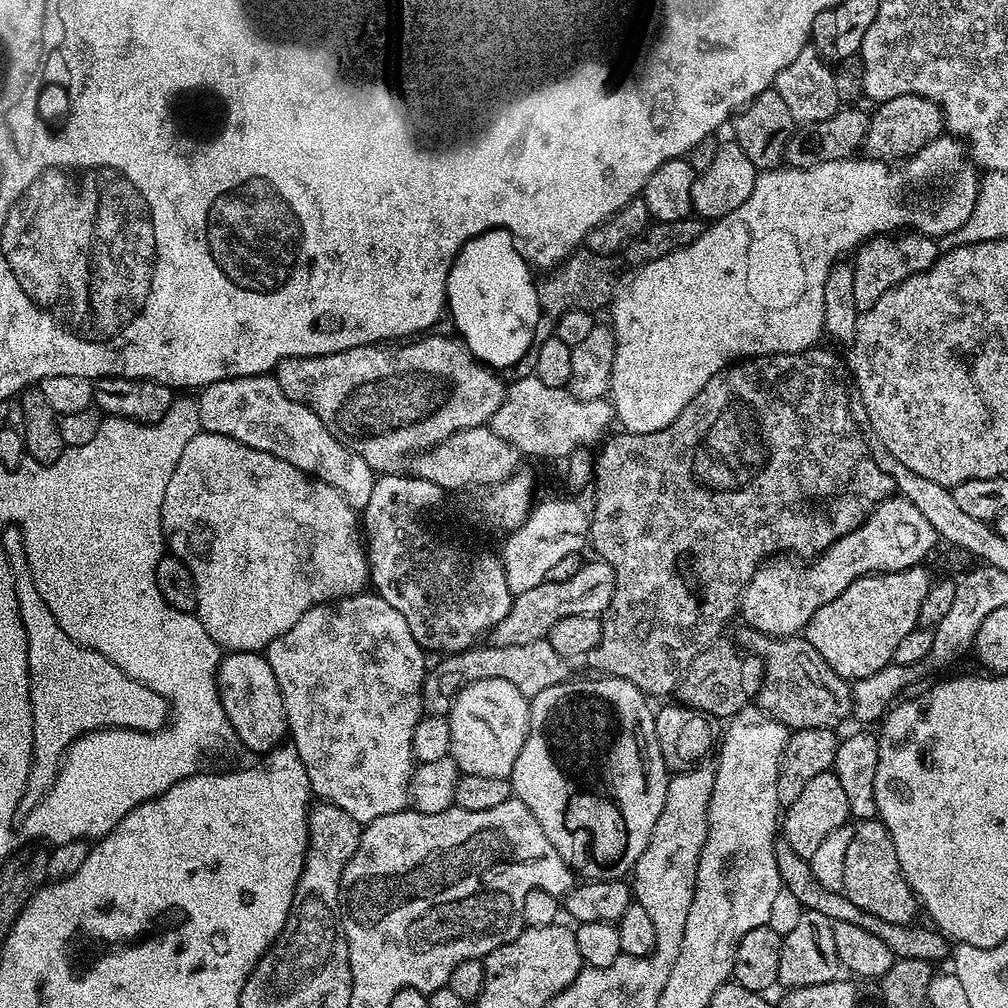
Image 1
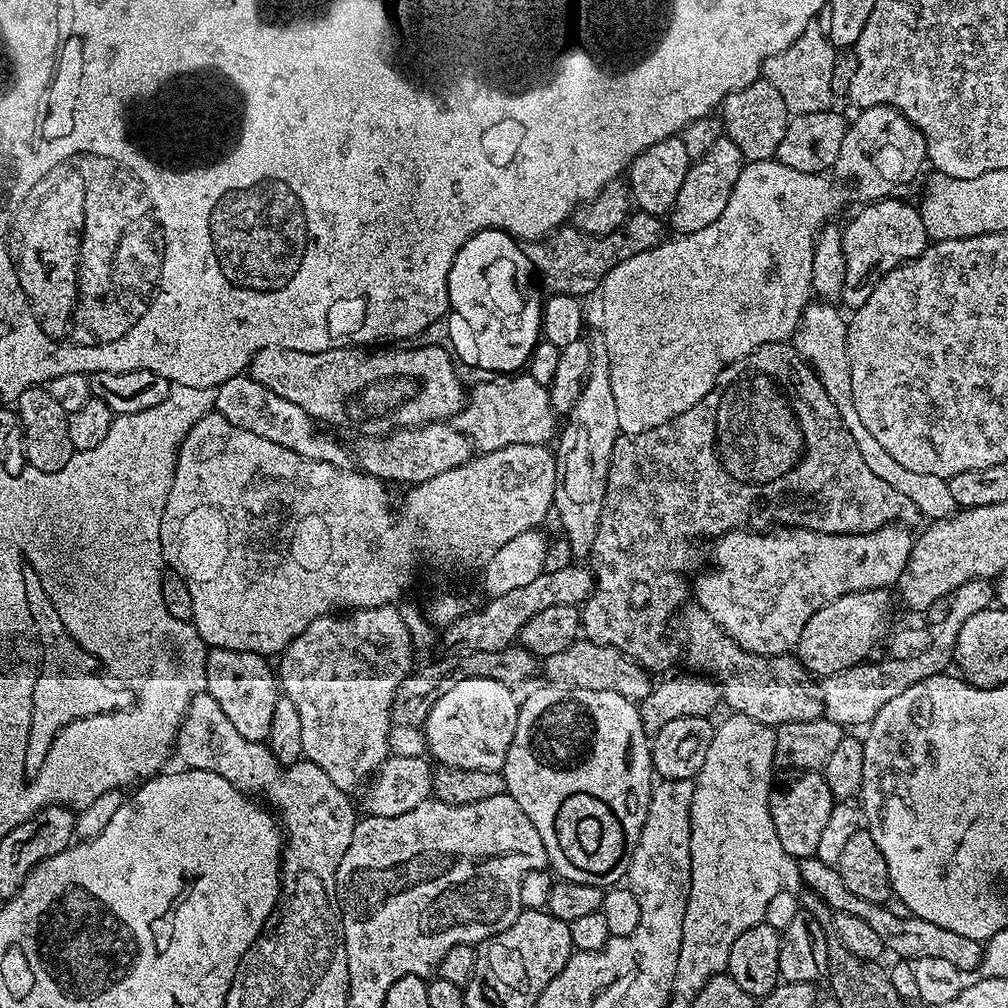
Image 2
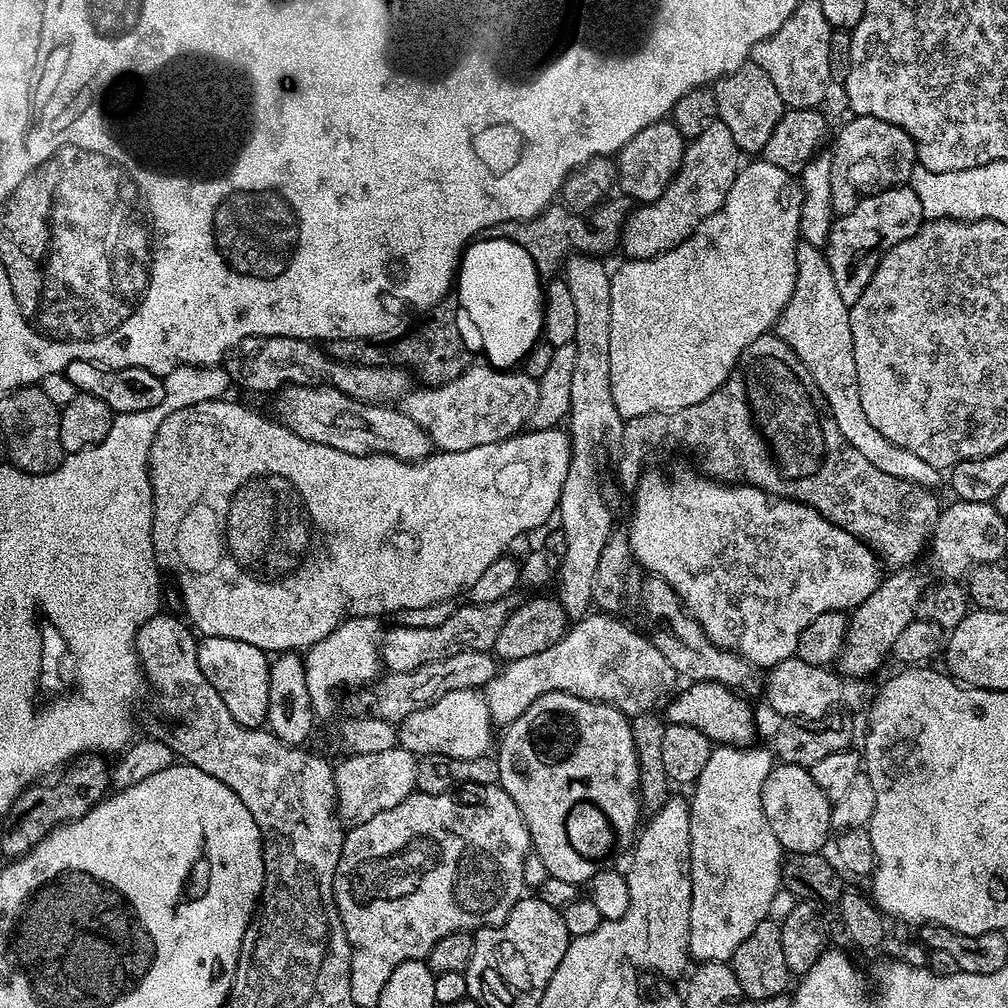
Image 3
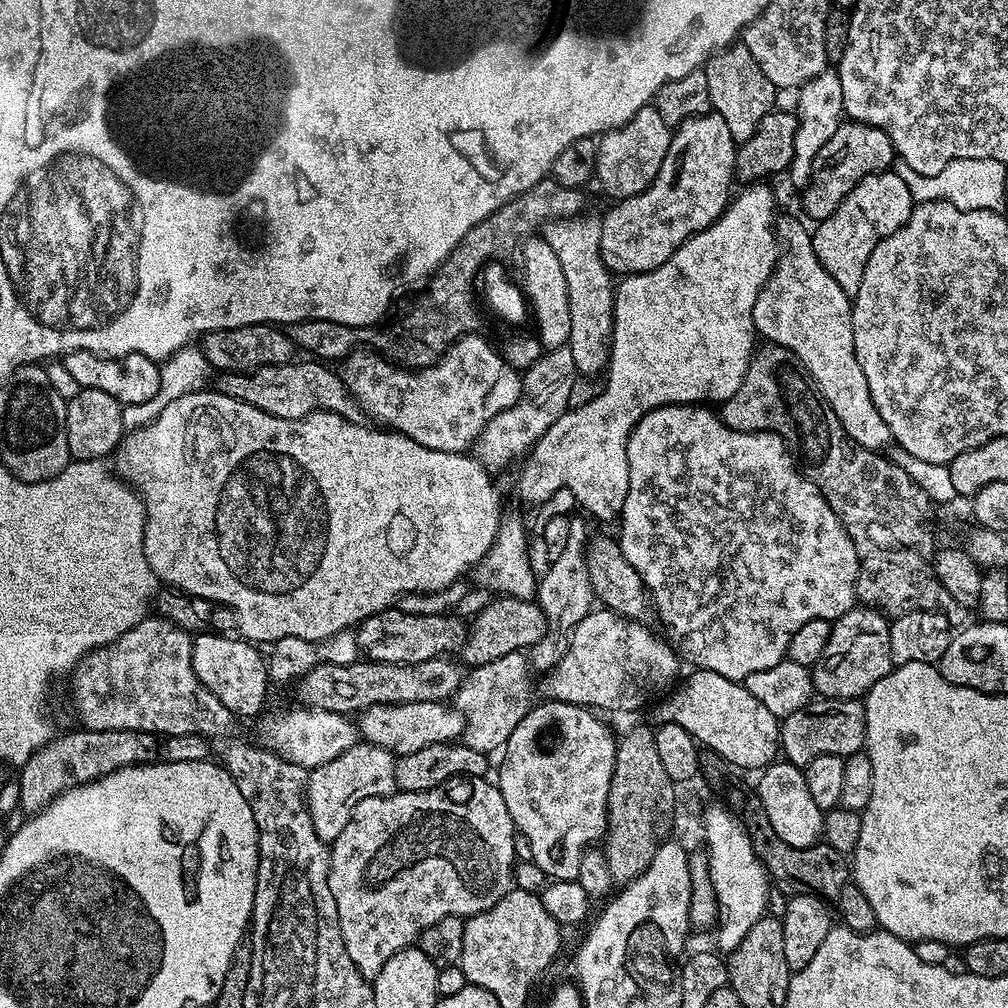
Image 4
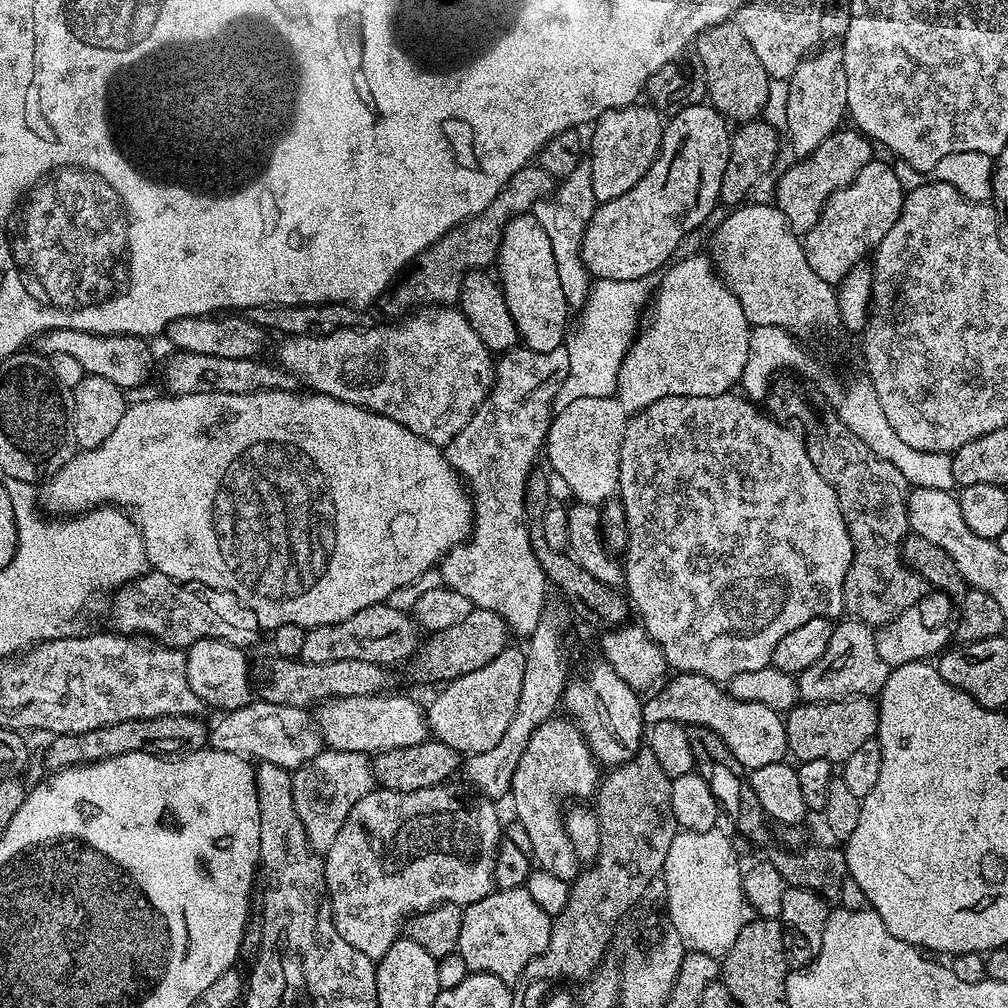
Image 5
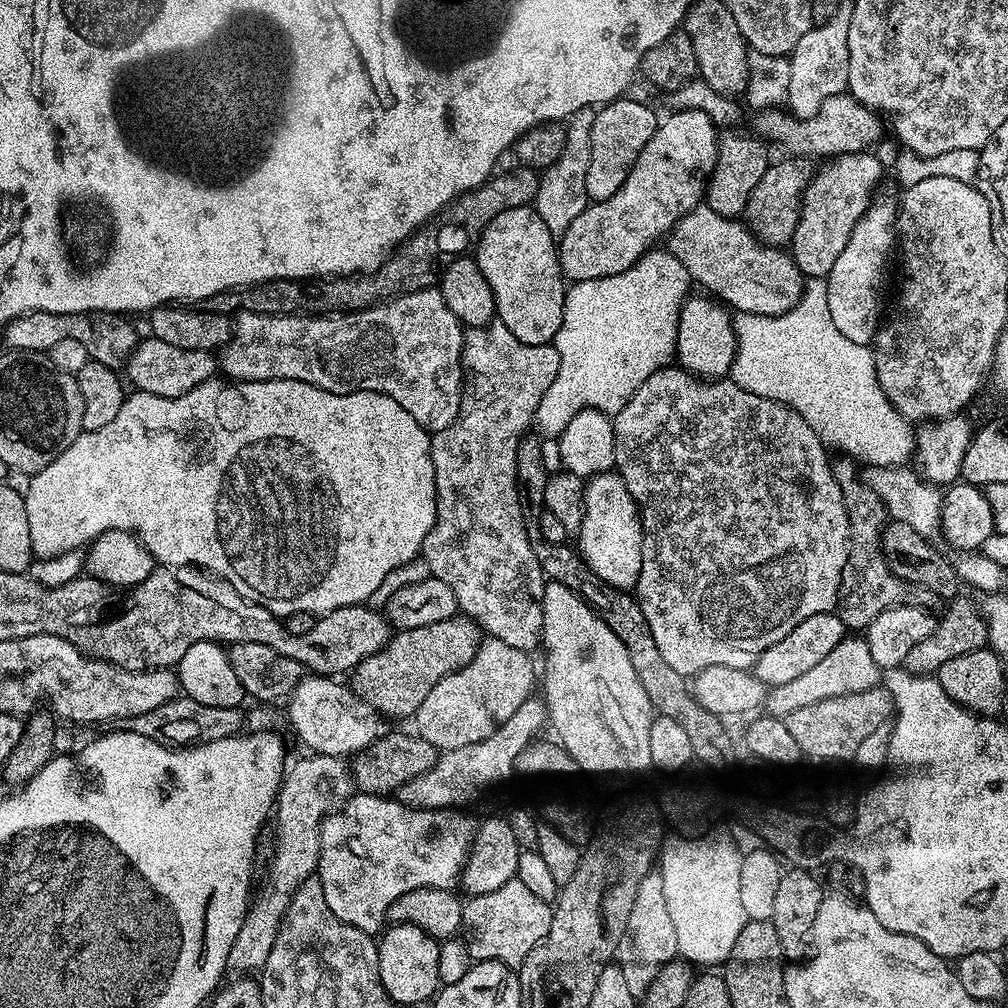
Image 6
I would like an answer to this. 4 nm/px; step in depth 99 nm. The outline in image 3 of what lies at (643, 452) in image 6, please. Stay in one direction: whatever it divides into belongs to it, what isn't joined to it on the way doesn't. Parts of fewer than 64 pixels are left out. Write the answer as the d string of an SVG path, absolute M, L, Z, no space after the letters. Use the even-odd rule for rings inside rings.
M645 471L634 489L636 501L632 504L632 521L629 522L628 528L626 527L626 535L632 547L635 563L639 567L641 564L648 574L662 578L679 594L685 609L700 623L706 638L710 638L712 644L717 644L719 648L724 648L727 652L736 652L744 660L756 665L757 669L770 669L778 662L795 657L802 630L806 630L806 626L810 626L810 622L814 622L818 614L847 613L857 608L862 602L866 602L866 598L870 598L870 594L874 594L874 590L880 585L882 564L876 553L858 537L851 536L846 530L822 518L822 514L818 514L818 510L814 510L810 505L770 496L762 489L743 482L709 480L707 476L693 472L680 472L671 480L660 472Z

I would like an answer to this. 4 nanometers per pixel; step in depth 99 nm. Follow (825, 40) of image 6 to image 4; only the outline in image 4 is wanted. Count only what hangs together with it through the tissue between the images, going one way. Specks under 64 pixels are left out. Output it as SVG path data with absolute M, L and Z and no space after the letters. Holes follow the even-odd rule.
M826 70L815 80L803 84L798 90L800 97L796 100L794 111L796 113L796 134L794 140L794 158L792 165L788 167L786 176L800 187L807 189L816 172L816 159L822 150L834 138L834 134L845 123L844 95L842 94L842 82L835 71Z

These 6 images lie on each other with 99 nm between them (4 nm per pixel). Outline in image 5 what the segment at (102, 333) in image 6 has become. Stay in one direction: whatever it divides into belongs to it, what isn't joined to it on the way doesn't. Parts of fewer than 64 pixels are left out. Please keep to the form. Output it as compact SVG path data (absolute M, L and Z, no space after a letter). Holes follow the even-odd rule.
M51 328L49 332L42 332L36 337L34 348L45 357L71 354L87 375L107 378L114 382L114 386L125 390L138 387L154 365L154 359L148 349L148 340L142 336L95 336L82 330Z

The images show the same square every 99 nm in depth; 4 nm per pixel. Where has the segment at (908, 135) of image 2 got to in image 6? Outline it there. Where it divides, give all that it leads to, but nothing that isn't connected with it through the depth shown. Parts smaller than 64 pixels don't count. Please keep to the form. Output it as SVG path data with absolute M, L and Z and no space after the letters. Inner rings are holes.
M809 157L784 159L788 160L780 160L777 164L776 161L769 163L766 174L762 174L758 186L754 186L754 194L750 194L748 204L744 208L746 223L754 235L763 244L773 246L791 245L792 235L800 217L800 200L804 197L806 186L814 175L814 164Z

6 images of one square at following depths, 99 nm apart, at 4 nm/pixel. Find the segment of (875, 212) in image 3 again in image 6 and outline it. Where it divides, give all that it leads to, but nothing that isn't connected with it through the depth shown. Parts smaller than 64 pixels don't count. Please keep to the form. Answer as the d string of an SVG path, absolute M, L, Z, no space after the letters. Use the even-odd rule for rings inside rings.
M872 150L847 152L825 159L806 186L800 200L798 226L790 245L792 261L805 277L827 278L830 270L834 270L834 262L838 262L838 254L842 254L846 242L850 242L858 218L862 218L877 191L876 183L884 176L884 168L874 153Z

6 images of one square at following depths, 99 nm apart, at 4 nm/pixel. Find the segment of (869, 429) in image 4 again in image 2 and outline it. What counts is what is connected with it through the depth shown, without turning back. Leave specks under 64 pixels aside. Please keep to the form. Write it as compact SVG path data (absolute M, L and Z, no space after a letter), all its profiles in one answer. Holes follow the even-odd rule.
M810 302L804 307L800 315L800 325L796 327L794 347L796 352L815 370L820 377L826 394L830 394L830 402L838 406L838 414L842 422L848 427L848 432L854 438L862 458L866 458L866 466L882 478L882 482L890 482L898 494L906 494L910 502L914 502L917 513L921 517L928 516L929 521L941 520L957 511L956 503L950 494L948 481L938 478L934 474L918 474L915 470L906 470L902 462L893 458L882 445L874 439L874 434L862 426L862 418L858 418L858 410L854 406L854 386L850 386L850 358L848 357L848 320L845 313L832 302Z

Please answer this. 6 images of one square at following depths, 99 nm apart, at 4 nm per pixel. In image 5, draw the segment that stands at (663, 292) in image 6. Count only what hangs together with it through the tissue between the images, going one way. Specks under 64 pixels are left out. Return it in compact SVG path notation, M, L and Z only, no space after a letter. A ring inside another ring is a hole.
M651 279L642 280L596 280L588 290L588 300L579 309L580 321L575 321L566 347L570 354L570 370L566 382L556 395L557 409L570 406L575 400L600 400L615 393L618 374L626 358L628 348L635 340L638 325L641 323L640 311L654 295Z

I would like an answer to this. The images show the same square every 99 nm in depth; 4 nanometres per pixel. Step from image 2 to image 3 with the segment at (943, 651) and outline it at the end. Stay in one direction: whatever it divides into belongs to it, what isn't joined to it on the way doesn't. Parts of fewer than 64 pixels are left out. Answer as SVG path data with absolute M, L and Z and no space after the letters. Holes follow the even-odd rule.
M795 658L778 662L767 669L766 679L762 684L763 695L768 695L768 704L780 718L799 718L817 720L829 715L841 704L841 709L860 708L871 705L874 699L874 688L864 678L849 678L840 675L831 667L810 666L810 662L802 662Z

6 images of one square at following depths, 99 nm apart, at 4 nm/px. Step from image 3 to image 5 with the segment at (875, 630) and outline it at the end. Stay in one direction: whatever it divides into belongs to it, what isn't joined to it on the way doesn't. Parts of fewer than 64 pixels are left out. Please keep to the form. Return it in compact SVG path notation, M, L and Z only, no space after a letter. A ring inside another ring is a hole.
M844 618L839 623L832 629L826 654L822 654L822 658L818 658L814 666L799 673L801 701L825 704L835 700L851 700L853 696L872 698L879 694L886 682L890 669L878 655L876 632L862 620Z

